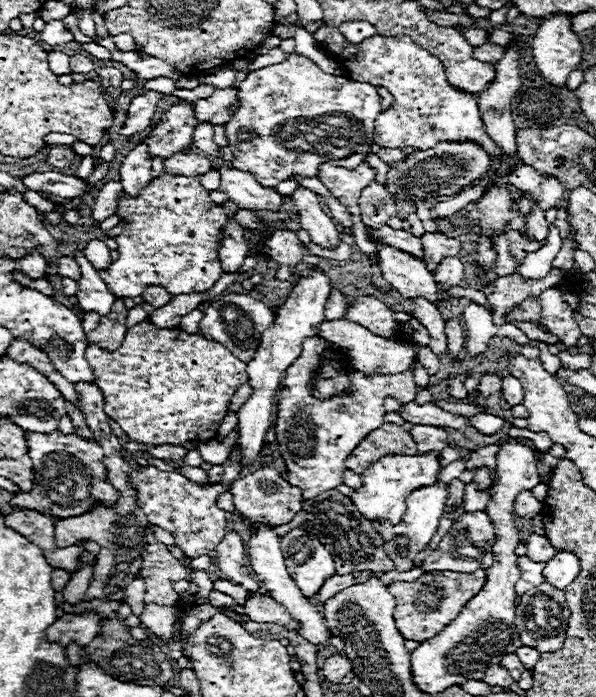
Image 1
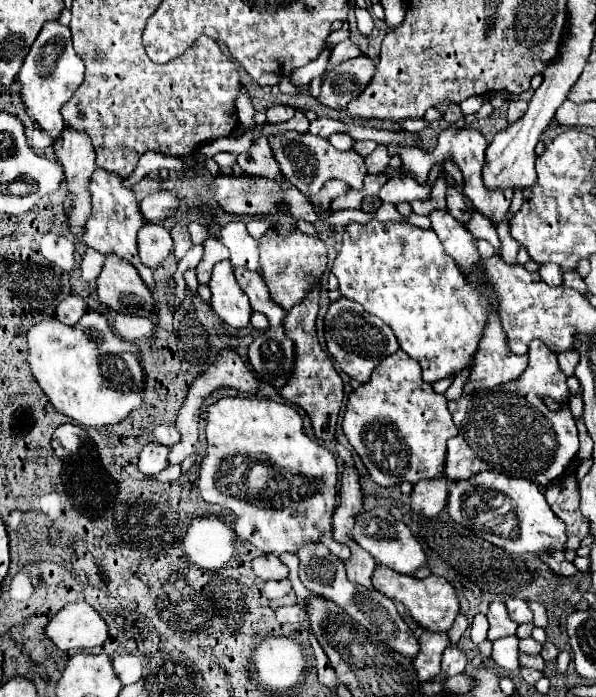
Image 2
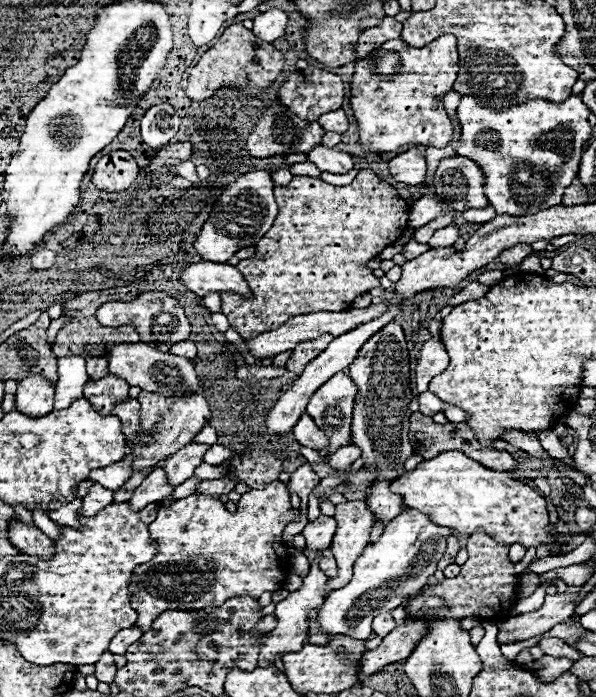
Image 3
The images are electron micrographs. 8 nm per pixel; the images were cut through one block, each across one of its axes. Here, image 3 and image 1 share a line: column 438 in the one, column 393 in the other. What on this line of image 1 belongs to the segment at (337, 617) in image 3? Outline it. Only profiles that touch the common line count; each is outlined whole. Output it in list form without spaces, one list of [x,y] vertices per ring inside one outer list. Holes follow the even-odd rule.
[[[438,480],[430,486],[422,486],[414,492],[408,494],[406,498],[406,514],[404,520],[396,526],[388,524],[388,522],[372,522],[372,526],[384,536],[384,548],[388,548],[388,556],[392,556],[392,560],[396,562],[396,570],[400,570],[400,560],[402,558],[414,558],[418,552],[422,552],[426,548],[426,544],[430,542],[432,534],[438,528],[438,520],[444,514],[446,508],[446,500],[448,500],[448,486],[440,484]]]

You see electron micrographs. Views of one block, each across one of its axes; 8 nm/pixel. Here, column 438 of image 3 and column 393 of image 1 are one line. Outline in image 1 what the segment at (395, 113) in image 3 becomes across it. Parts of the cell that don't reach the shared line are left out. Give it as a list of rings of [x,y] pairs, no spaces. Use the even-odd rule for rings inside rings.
[[[322,26],[314,40],[334,54],[340,64],[350,72],[352,80],[368,82],[372,86],[384,86],[392,96],[392,108],[376,118],[374,142],[386,148],[430,148],[438,140],[474,140],[482,144],[492,158],[500,158],[502,150],[490,140],[484,130],[476,96],[456,92],[444,76],[442,62],[418,46],[410,36],[372,36],[360,44],[346,42],[336,28]]]

